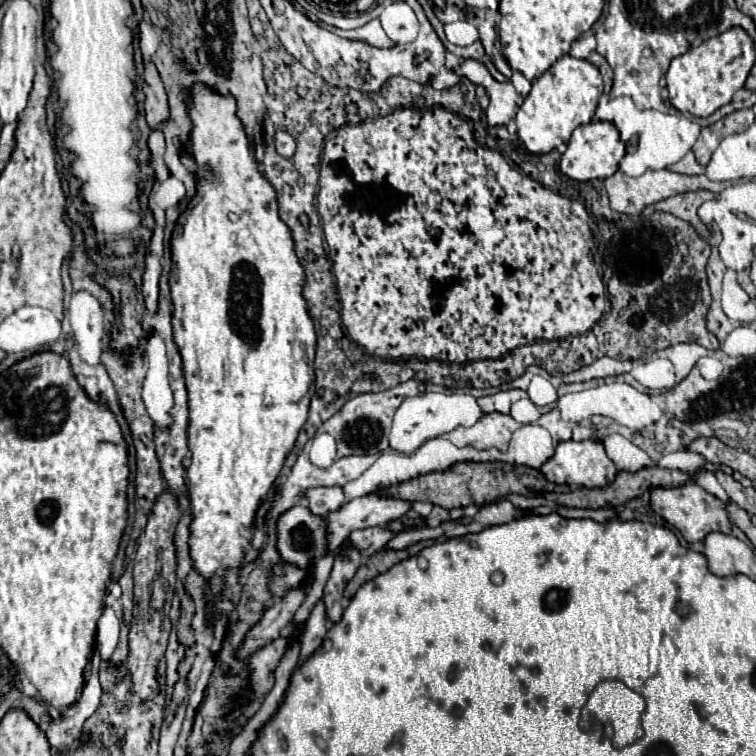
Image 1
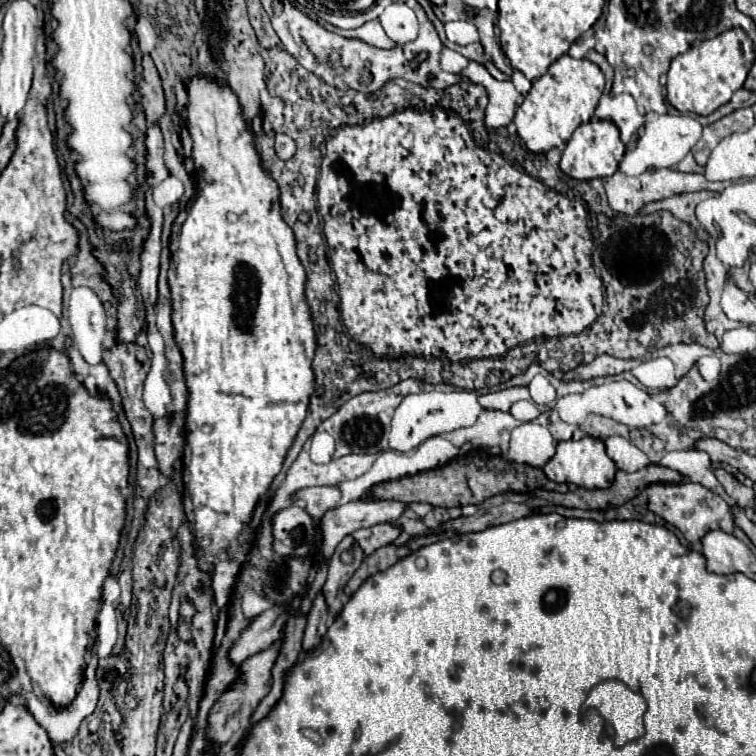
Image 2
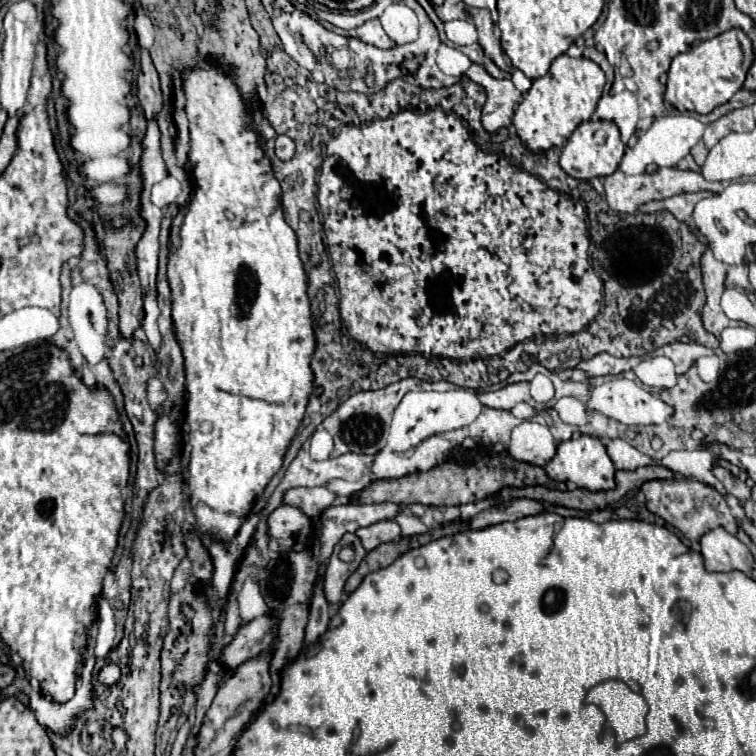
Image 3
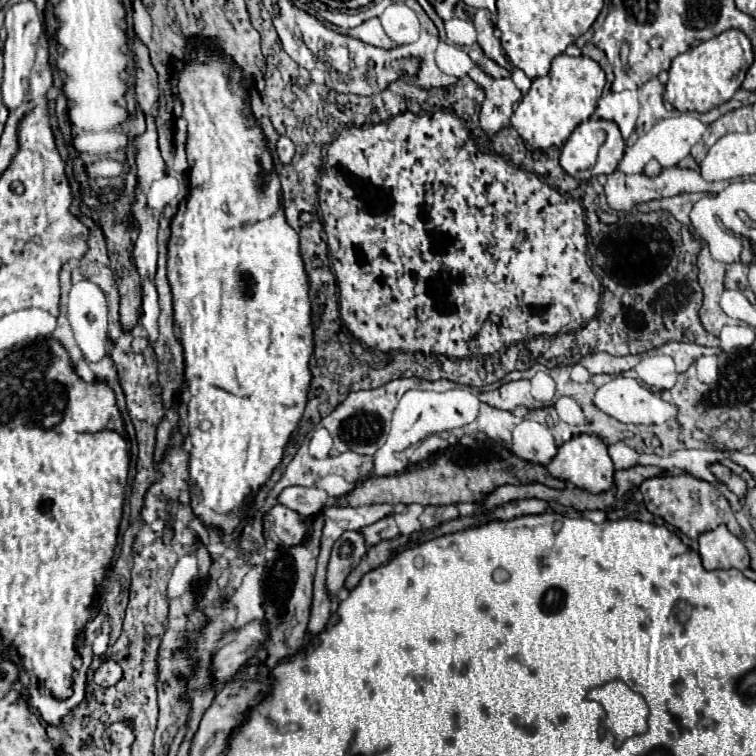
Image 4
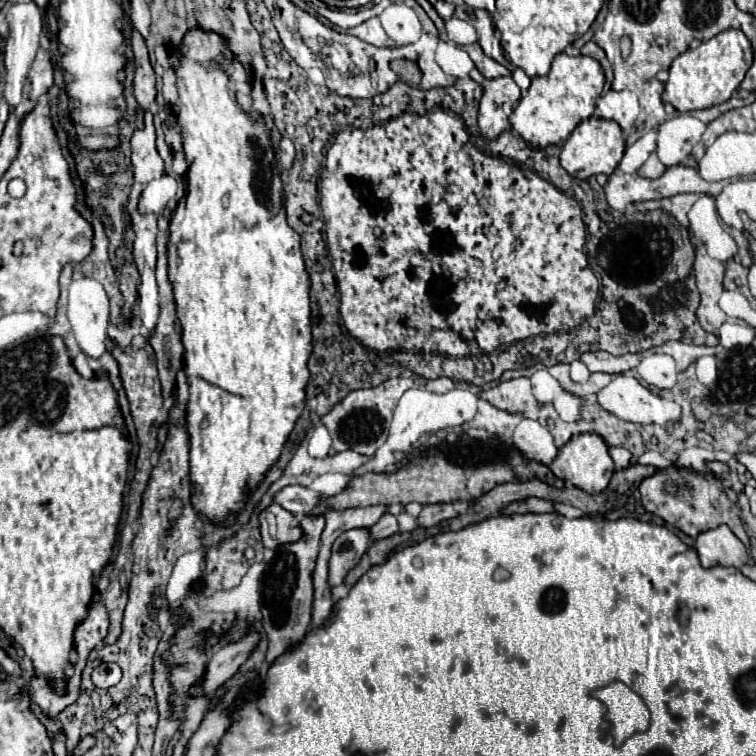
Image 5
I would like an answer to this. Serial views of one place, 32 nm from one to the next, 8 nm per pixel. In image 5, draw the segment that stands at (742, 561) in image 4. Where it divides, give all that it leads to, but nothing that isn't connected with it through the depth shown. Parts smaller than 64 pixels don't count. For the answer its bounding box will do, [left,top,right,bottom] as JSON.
[696,526,748,568]

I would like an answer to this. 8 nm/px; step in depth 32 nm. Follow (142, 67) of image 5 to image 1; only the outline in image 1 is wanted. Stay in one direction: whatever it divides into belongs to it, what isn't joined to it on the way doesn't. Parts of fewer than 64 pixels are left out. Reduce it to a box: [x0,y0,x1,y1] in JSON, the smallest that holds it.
[142,62,168,128]

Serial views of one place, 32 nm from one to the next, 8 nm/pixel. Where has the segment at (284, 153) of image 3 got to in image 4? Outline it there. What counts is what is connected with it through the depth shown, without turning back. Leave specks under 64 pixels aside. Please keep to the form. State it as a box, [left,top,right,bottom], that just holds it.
[276,136,294,164]

